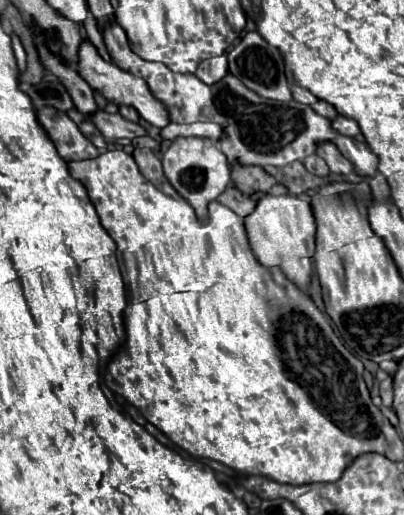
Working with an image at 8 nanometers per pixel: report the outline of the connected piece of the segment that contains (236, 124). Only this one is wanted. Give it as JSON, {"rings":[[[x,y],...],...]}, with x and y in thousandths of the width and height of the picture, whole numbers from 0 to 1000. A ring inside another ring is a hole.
{"rings":[[[292,45],[262,49],[252,68],[257,68],[257,87],[267,95],[267,107],[277,111],[277,122],[297,130],[302,138],[351,150],[366,161],[376,184],[386,184],[386,192],[396,192],[416,208],[421,231],[431,239],[515,235],[520,227],[525,235],[545,239],[559,254],[554,270],[545,274],[545,289],[569,317],[703,324],[713,317],[748,313],[752,305],[782,297],[782,285],[792,278],[827,278],[842,289],[842,297],[876,317],[881,336],[891,336],[896,344],[931,340],[936,305],[916,293],[916,285],[871,266],[842,262],[822,247],[817,231],[782,223],[772,208],[733,200],[733,196],[693,200],[693,196],[649,192],[644,184],[604,169],[604,161],[594,161],[594,153],[584,153],[569,142],[545,161],[530,161],[525,169],[515,169],[475,142],[460,142],[460,146],[431,142],[401,122],[366,122],[322,95],[317,72]]]}

